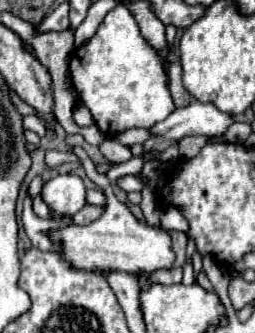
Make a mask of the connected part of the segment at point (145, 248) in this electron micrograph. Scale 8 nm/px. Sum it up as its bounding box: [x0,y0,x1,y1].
[49,147,175,275]

